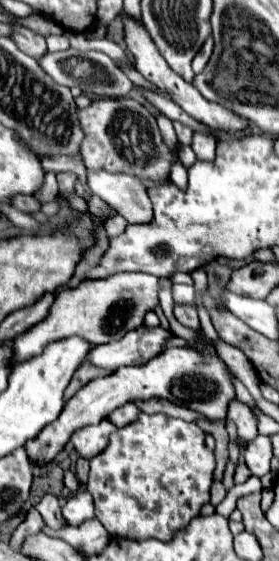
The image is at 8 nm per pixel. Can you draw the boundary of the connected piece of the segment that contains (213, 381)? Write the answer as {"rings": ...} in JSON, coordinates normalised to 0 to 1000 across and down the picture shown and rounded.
{"rings":[[[670,617],[613,620],[613,624],[591,624],[570,635],[541,638],[520,652],[455,652],[455,656],[412,660],[405,667],[391,667],[376,674],[341,674],[333,681],[319,681],[226,724],[226,731],[197,752],[161,759],[161,766],[147,766],[147,774],[133,781],[118,781],[118,788],[90,791],[97,813],[133,827],[183,824],[240,795],[240,788],[254,784],[269,766],[290,766],[319,756],[362,752],[405,731],[419,731],[427,724],[441,724],[455,717],[541,713],[541,709],[584,709],[634,724],[670,724],[749,745],[806,745],[806,724],[814,724],[814,717],[828,717],[842,709],[842,695],[828,684],[821,660],[792,645],[785,635],[728,635]]]}

